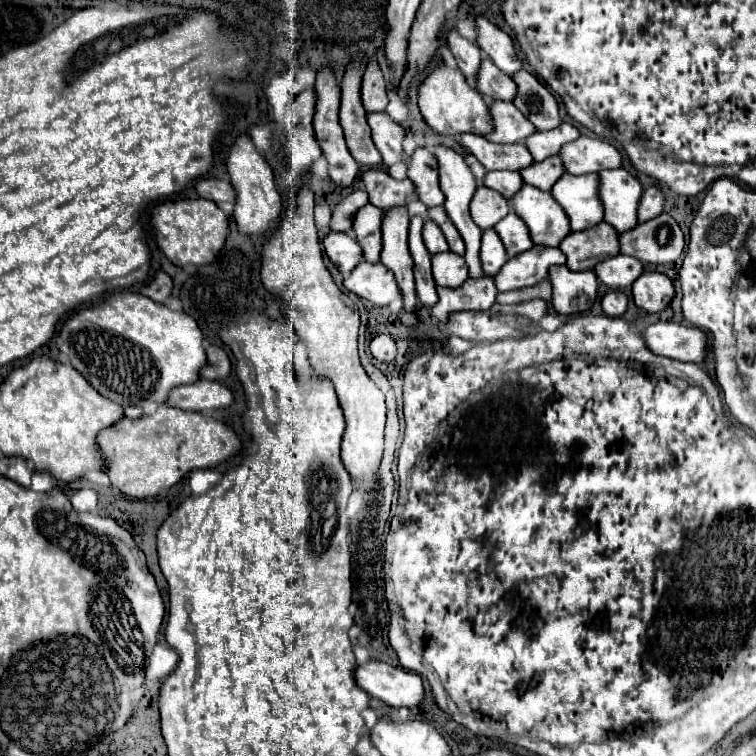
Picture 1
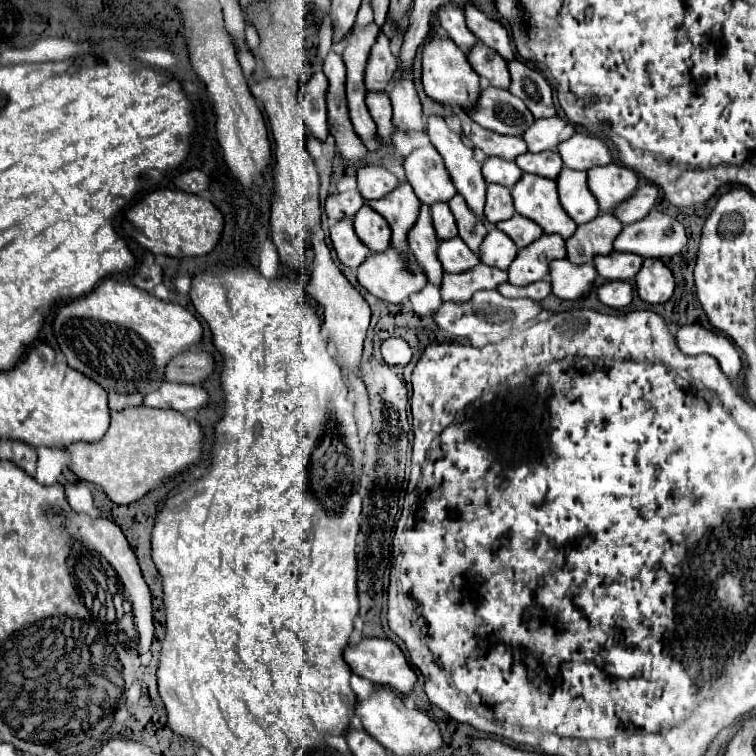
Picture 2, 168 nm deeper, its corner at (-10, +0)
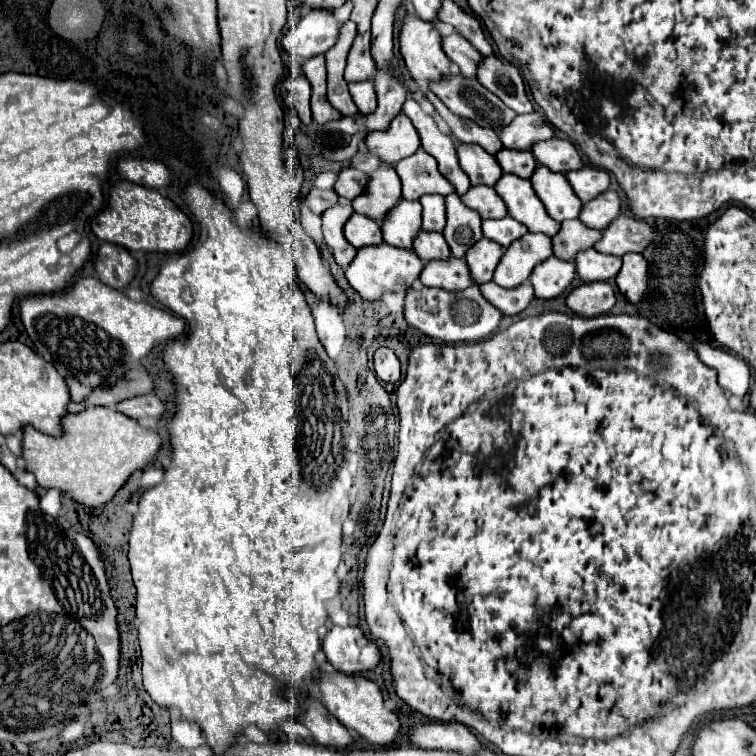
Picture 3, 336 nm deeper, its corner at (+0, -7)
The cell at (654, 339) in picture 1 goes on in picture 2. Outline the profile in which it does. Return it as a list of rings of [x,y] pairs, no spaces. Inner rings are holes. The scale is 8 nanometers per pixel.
[[[682,325],[674,333],[674,339],[678,349],[686,355],[702,355],[702,353],[712,355],[726,375],[736,377],[742,369],[738,349],[722,333],[714,333],[702,325]]]

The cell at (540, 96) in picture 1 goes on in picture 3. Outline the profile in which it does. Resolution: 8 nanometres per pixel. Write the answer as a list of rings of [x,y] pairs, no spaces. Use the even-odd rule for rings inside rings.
[[[484,56],[478,64],[476,78],[516,114],[528,114],[534,110],[526,96],[524,80],[510,62],[502,62],[498,56]]]

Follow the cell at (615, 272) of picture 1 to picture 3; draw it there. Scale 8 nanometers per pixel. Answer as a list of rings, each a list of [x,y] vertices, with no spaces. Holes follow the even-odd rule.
[[[588,248],[576,254],[574,264],[576,264],[576,274],[584,282],[598,282],[598,280],[616,278],[616,272],[620,270],[622,260],[618,256],[608,256],[608,254],[596,252],[594,248]]]

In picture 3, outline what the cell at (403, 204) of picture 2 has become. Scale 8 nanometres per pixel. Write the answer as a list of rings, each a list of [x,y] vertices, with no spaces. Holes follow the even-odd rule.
[[[380,164],[372,174],[368,174],[366,190],[352,200],[352,206],[358,214],[364,214],[380,224],[384,214],[396,206],[400,196],[402,186],[398,174],[390,164]]]

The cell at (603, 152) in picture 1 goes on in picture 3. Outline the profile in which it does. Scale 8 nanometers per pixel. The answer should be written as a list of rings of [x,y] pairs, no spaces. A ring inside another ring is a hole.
[[[564,138],[540,140],[532,144],[530,152],[534,154],[538,164],[548,166],[552,172],[564,174],[568,170],[578,170],[584,166],[580,152],[574,148],[570,140],[564,140]]]

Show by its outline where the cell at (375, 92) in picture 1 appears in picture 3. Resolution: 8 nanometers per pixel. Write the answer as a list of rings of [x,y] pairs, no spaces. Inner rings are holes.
[[[370,32],[366,34],[358,34],[352,42],[352,48],[348,52],[348,60],[346,60],[346,72],[344,78],[348,82],[360,82],[360,80],[368,80],[376,70],[376,64],[370,56]]]

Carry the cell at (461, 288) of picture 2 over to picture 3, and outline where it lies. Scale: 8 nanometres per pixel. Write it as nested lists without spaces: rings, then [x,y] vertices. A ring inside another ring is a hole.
[[[450,256],[448,260],[428,260],[420,274],[420,282],[424,286],[444,290],[462,290],[472,284],[472,280],[468,278],[466,262],[454,256]]]

